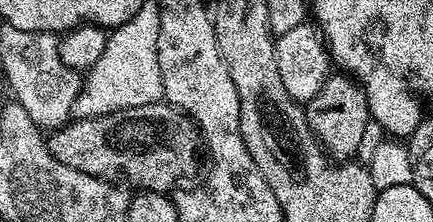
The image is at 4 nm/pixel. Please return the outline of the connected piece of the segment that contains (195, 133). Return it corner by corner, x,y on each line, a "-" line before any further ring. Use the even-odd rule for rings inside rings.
164,100
143,104
139,108
111,112
98,118
70,120
50,134
47,138
50,154
55,160
59,160
59,163
87,172
105,182
124,184
129,188
160,194
169,194
178,185
176,182
192,168
193,161
197,158
197,146
199,150
199,131
193,119
178,112

